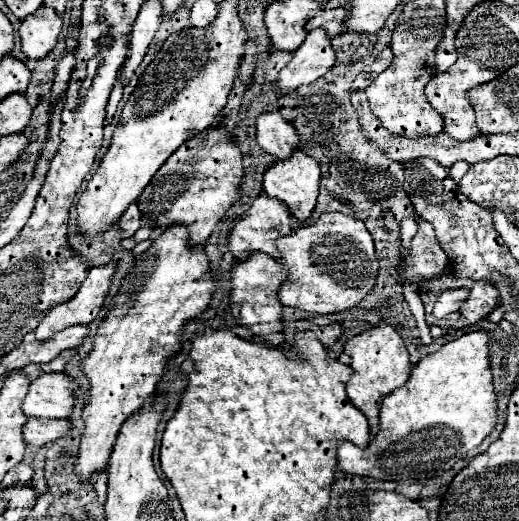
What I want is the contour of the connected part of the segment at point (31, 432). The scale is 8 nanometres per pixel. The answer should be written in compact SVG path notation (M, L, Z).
M29 418L23 426L23 440L31 446L43 446L51 440L63 436L69 428L67 420L49 420L49 418Z

